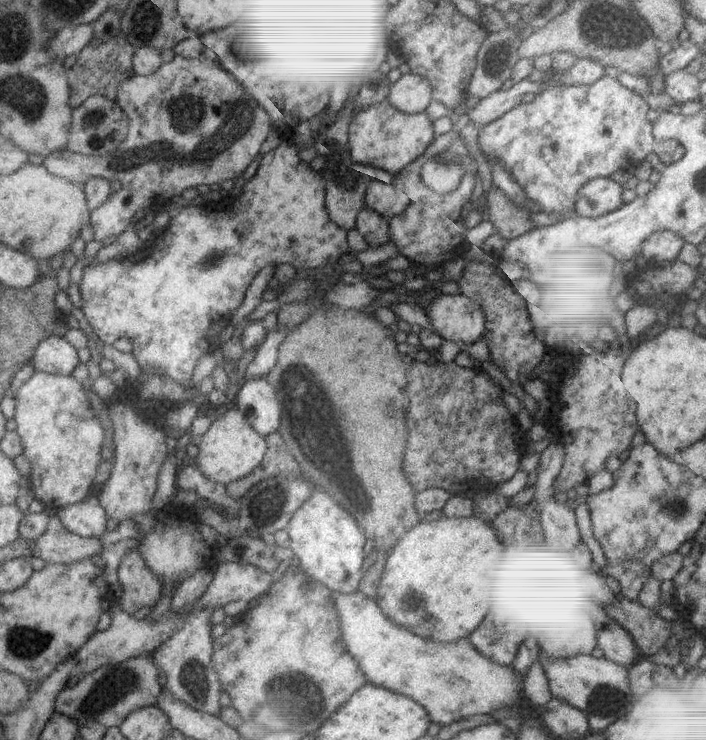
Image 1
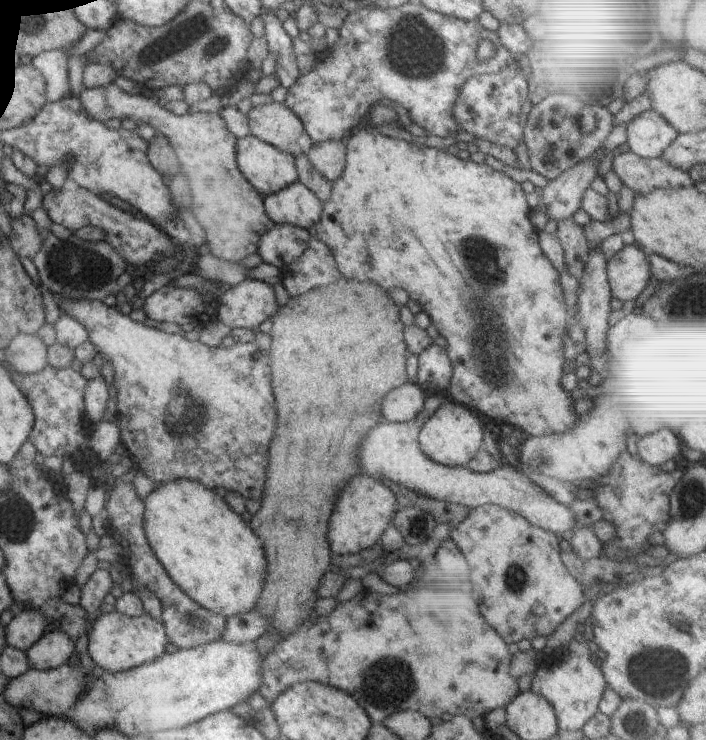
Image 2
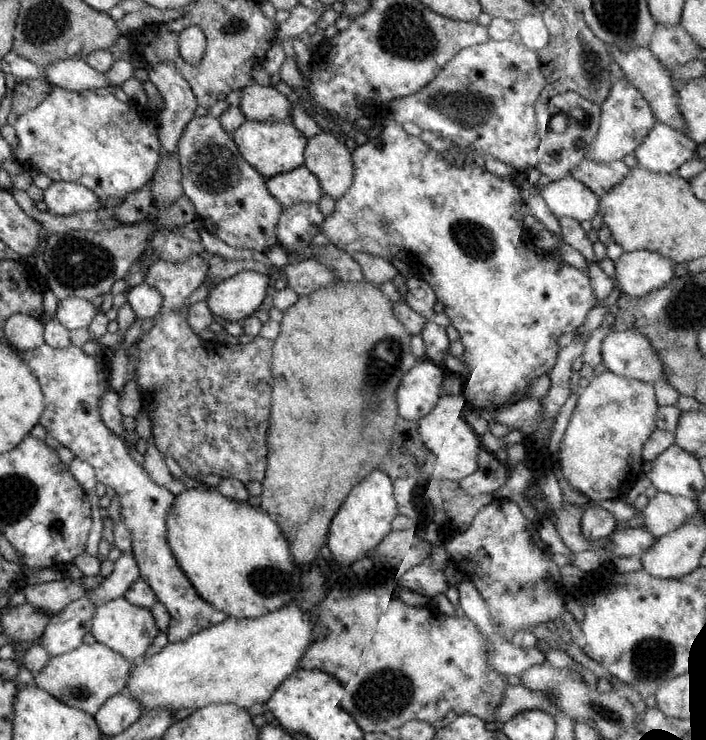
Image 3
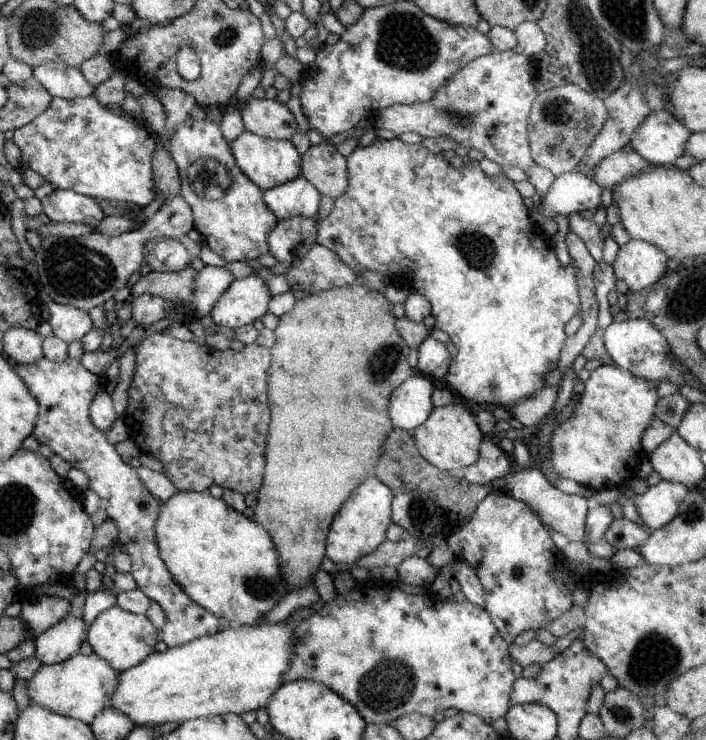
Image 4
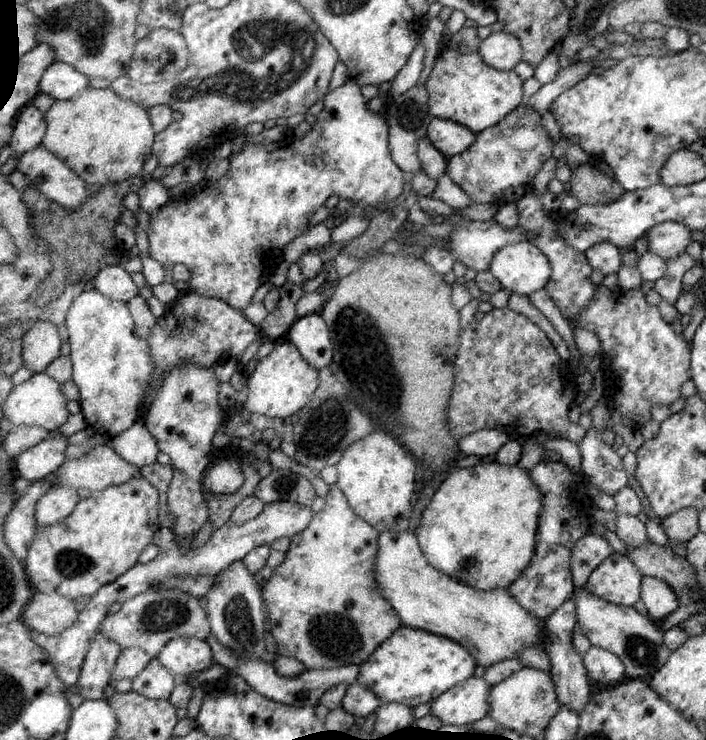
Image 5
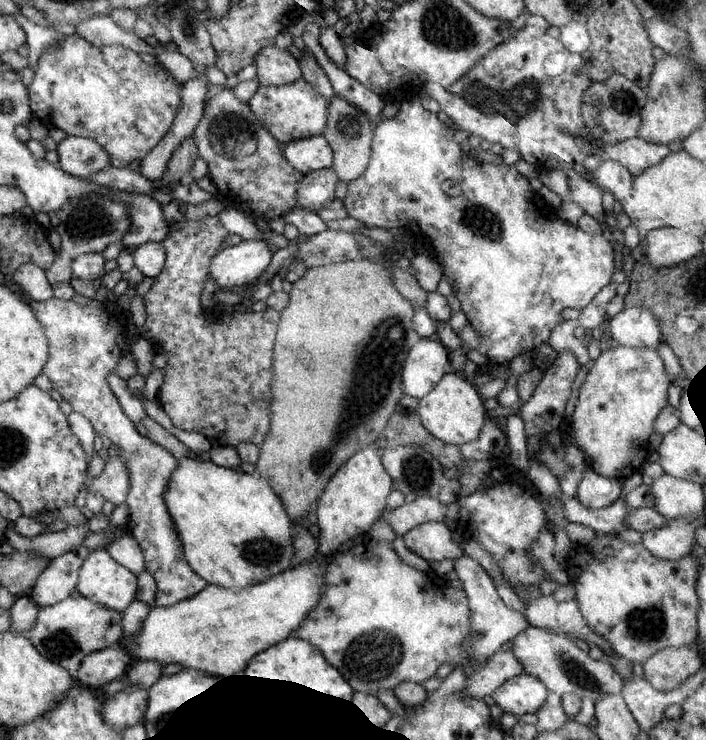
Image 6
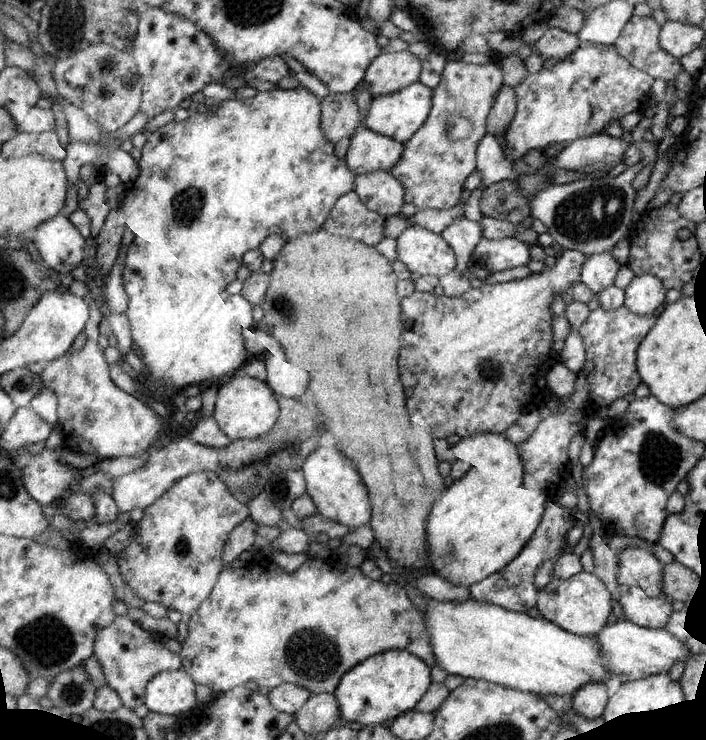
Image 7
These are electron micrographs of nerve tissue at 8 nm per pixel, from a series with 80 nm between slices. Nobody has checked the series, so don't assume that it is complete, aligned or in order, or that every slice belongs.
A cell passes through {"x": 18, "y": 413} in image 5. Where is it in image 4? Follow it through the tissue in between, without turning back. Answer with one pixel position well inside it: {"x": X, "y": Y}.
{"x": 673, "y": 460}

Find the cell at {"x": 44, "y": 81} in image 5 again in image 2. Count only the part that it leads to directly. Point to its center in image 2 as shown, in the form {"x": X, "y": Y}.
{"x": 647, "y": 134}

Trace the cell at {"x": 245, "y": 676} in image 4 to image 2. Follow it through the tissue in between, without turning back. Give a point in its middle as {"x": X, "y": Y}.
{"x": 174, "y": 691}

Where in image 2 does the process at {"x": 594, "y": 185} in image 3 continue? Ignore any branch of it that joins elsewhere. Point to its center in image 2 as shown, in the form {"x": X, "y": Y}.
{"x": 636, "y": 174}

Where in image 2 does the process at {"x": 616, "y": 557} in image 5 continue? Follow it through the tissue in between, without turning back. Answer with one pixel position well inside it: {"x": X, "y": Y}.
{"x": 117, "y": 643}

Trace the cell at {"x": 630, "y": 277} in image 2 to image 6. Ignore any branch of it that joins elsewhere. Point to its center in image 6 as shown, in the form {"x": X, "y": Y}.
{"x": 667, "y": 246}

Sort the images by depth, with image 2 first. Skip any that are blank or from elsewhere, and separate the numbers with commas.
2, 7, 4, 3, 6, 1, 5

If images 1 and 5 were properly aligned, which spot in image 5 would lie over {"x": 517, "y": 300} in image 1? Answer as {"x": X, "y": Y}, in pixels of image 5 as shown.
{"x": 576, "y": 249}

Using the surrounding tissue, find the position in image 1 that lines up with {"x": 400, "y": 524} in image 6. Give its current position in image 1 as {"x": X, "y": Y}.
{"x": 275, "y": 564}

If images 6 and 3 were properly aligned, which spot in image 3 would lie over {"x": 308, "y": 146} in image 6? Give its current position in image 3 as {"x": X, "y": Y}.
{"x": 291, "y": 175}

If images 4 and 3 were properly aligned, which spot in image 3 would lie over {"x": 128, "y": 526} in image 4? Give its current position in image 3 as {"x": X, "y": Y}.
{"x": 131, "y": 517}

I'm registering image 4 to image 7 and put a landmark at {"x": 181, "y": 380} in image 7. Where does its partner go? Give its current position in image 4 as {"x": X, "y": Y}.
{"x": 513, "y": 408}

